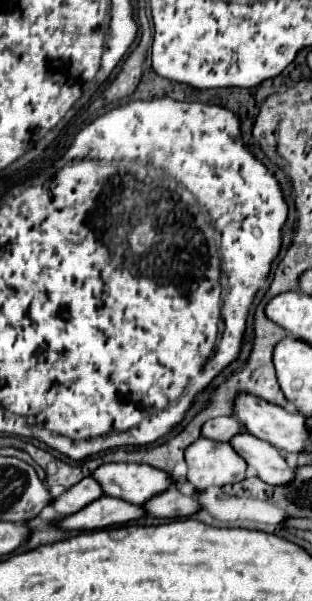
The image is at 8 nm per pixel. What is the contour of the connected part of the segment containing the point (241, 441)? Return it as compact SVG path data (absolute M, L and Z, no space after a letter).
M245 432L233 440L233 450L243 456L249 468L271 486L289 486L295 480L295 470L285 462L283 454L269 442L259 440Z

